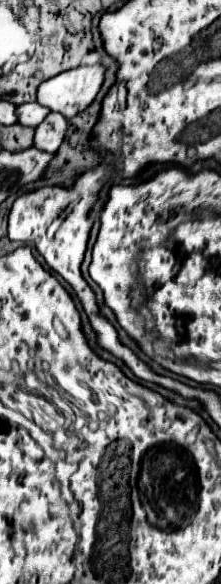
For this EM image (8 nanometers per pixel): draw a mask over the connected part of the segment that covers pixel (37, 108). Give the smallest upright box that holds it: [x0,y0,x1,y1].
[17,102,51,128]

